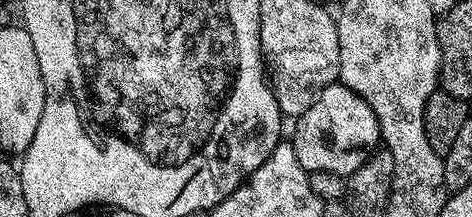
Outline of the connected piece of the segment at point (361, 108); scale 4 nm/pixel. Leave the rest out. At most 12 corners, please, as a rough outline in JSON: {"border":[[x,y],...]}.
{"border":[[328,85],[296,122],[306,173],[348,178],[382,144],[371,107]]}

